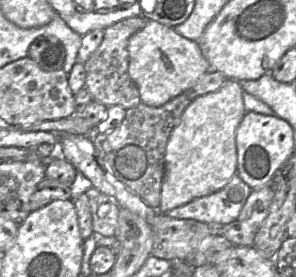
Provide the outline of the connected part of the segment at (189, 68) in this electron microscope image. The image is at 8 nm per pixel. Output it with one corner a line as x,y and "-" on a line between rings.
148,20
128,42
128,73
135,82
141,102
158,107
191,88
210,70
199,44
178,34
173,27

